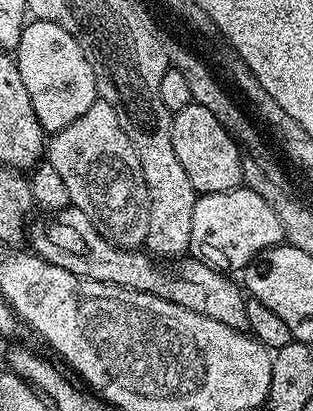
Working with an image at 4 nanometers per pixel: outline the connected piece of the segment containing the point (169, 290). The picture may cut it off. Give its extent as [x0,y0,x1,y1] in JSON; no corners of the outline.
[30,205,248,331]

